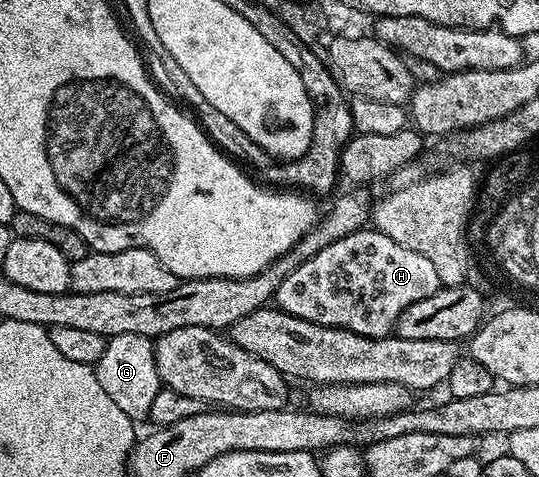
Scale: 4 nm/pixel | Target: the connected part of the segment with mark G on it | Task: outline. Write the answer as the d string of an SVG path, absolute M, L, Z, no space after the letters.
M136 333L107 338L105 351L101 351L101 359L95 362L93 368L105 395L109 395L109 399L113 399L113 403L117 403L131 421L142 423L150 418L153 398L161 388L152 338Z

